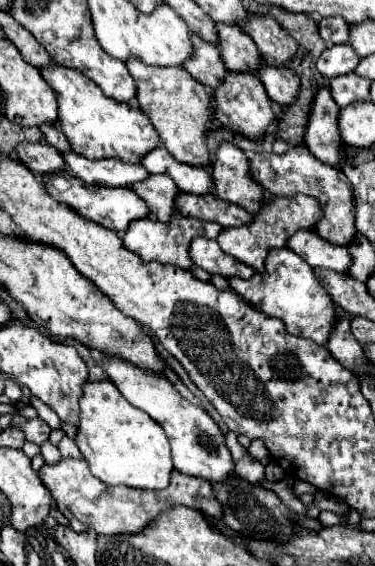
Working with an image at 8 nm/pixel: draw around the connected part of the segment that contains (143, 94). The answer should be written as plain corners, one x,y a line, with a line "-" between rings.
138,58
126,60
126,68
136,82
136,100
140,110
150,118
162,144
178,160
192,166
210,166
210,152
204,144
206,122
214,118
210,112
208,90
180,66
150,66

